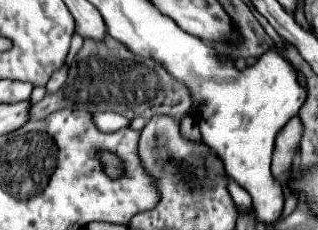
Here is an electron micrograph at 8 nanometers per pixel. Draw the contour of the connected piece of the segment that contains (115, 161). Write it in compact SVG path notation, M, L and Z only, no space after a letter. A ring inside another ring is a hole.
M102 152L101 162L105 165L105 172L110 177L118 177L122 173L120 159L111 153Z

